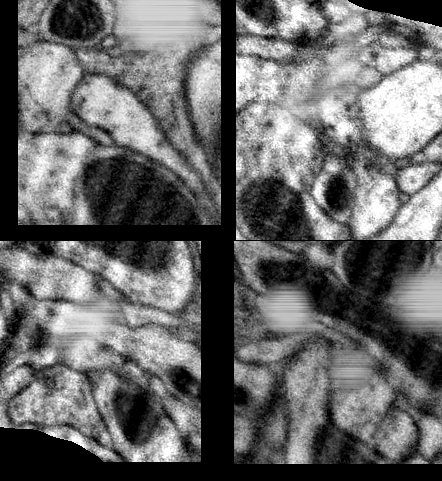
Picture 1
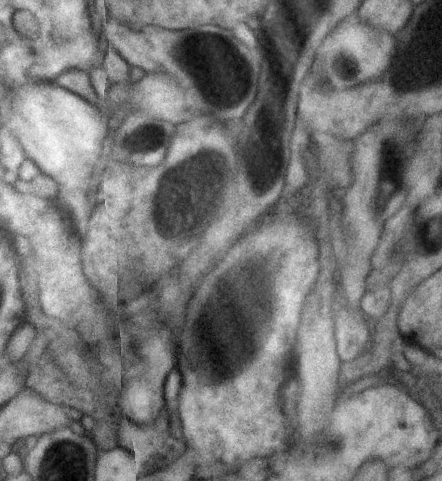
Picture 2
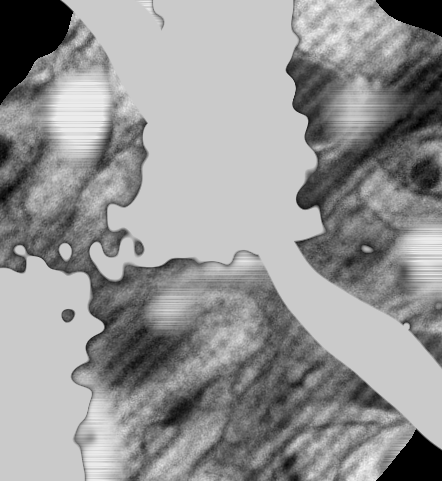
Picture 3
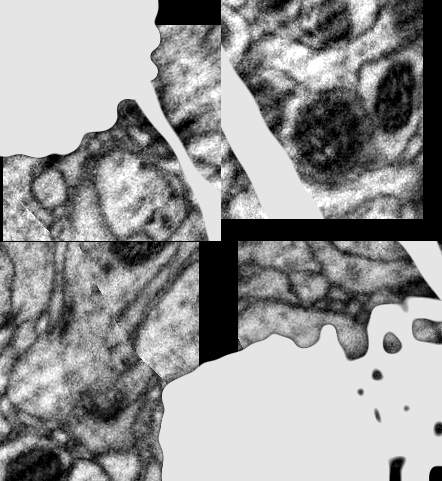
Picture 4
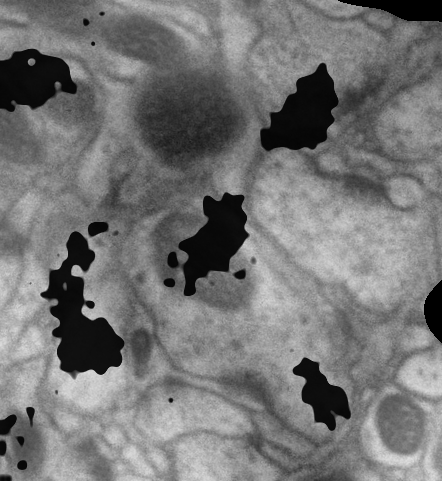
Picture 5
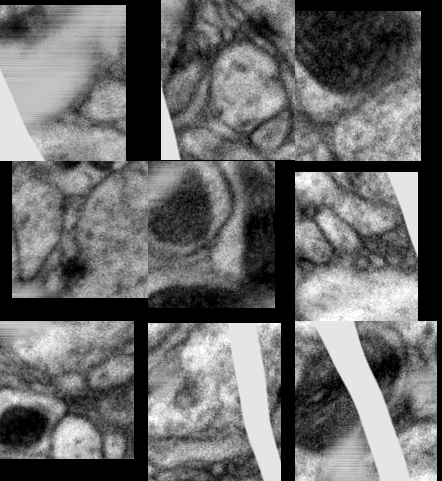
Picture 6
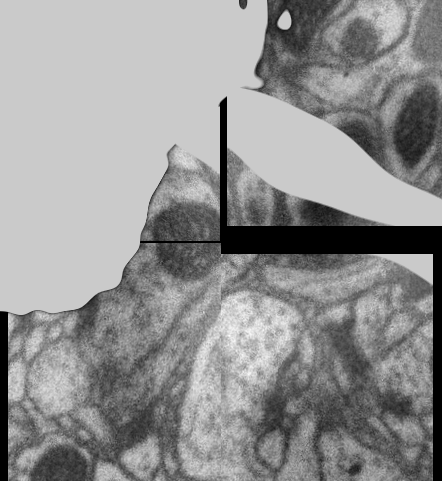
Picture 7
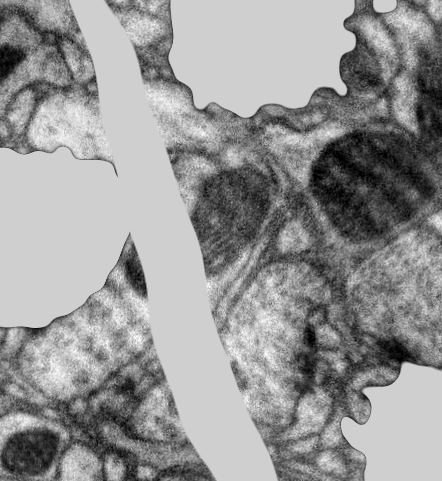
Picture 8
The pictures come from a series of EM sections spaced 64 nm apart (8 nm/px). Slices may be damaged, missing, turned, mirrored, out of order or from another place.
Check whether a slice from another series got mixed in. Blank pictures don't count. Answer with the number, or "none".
none

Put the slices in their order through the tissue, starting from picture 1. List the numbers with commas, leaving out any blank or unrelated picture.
1, 2, 3, 7, 4, 5, 8, 6

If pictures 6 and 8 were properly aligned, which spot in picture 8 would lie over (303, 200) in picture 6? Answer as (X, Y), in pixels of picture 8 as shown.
(45, 23)

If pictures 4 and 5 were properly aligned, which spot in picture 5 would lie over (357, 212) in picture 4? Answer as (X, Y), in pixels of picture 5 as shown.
(262, 93)

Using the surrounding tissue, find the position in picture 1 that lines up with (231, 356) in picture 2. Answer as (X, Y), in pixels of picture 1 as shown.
(109, 200)

